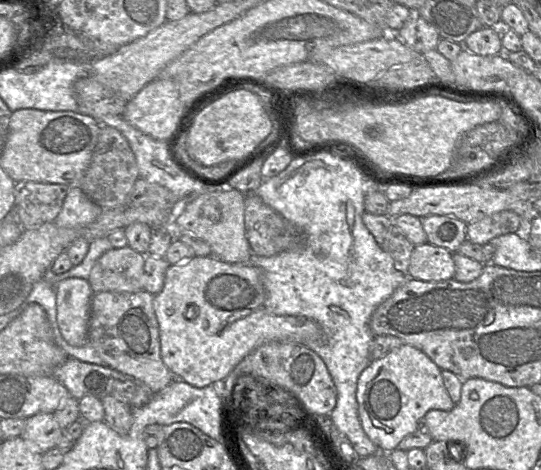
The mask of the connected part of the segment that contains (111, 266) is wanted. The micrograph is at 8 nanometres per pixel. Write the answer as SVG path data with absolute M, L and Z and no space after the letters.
M112 248L97 259L88 282L94 293L136 293L144 290L145 256L130 248Z

